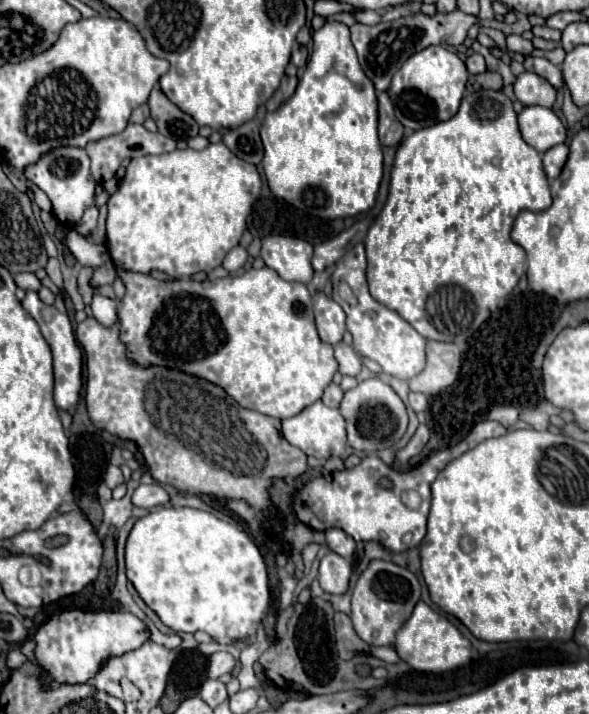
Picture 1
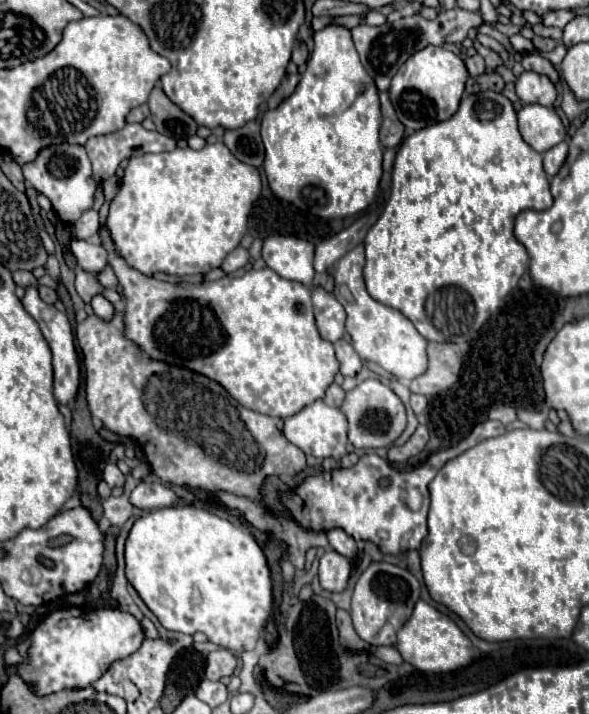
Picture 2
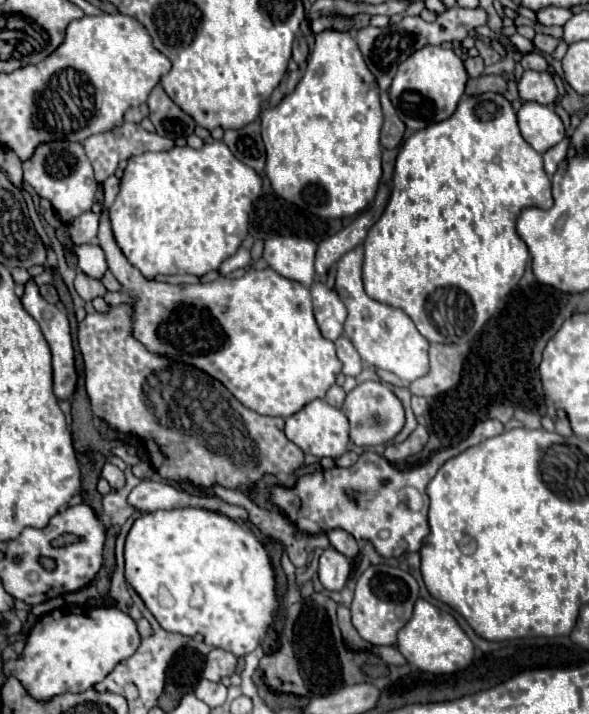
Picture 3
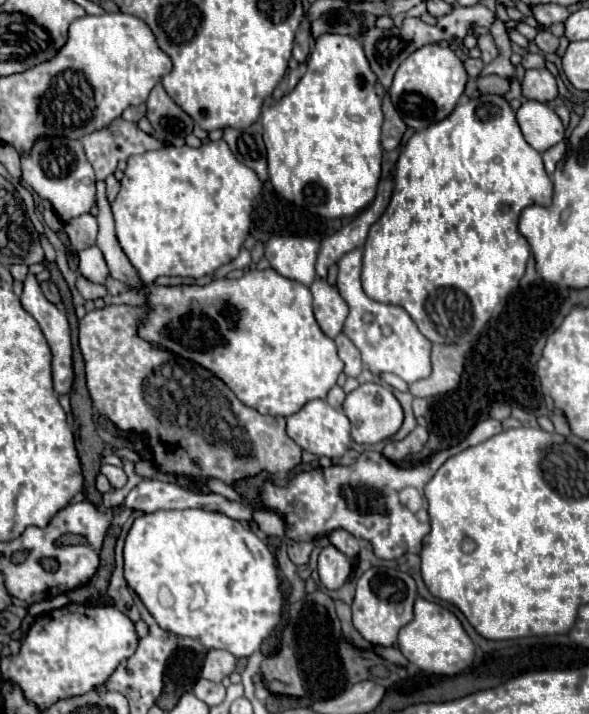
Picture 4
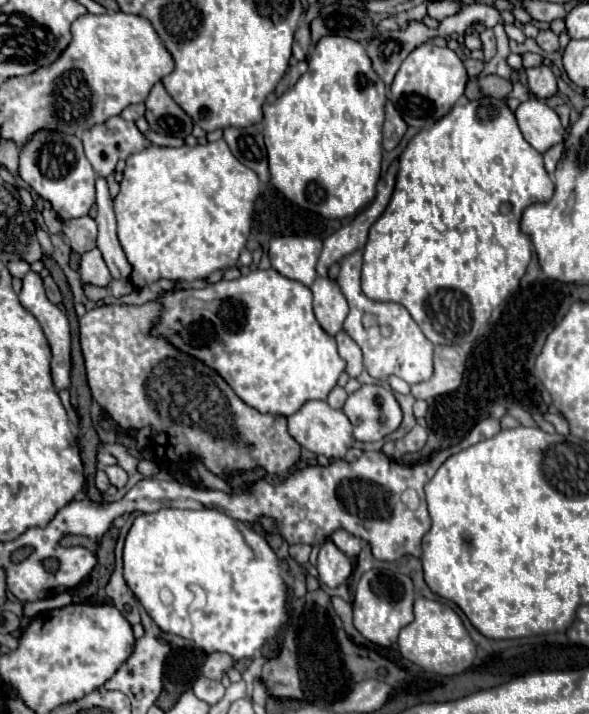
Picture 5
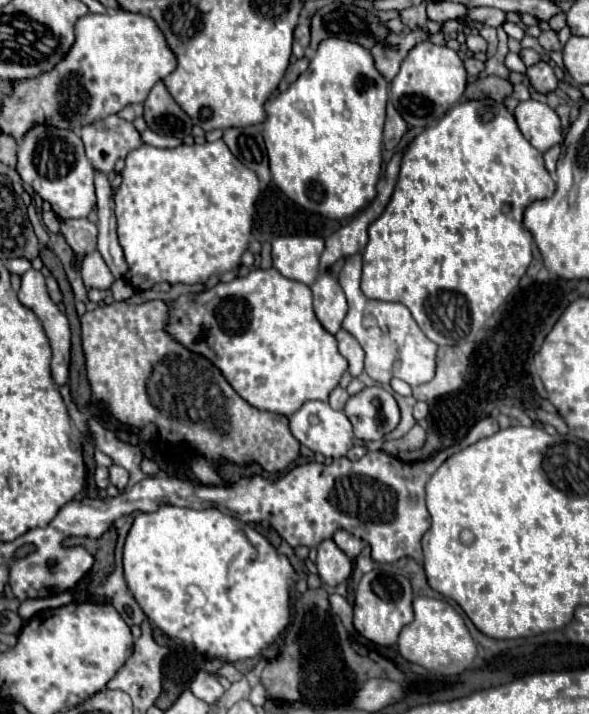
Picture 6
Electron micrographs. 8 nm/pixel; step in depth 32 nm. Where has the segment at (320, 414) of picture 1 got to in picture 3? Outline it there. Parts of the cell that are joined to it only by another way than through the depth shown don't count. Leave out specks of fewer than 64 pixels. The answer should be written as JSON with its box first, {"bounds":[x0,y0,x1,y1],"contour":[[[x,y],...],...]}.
{"bounds":[284,400,350,460],"contour":[[[312,400],[300,412],[288,416],[284,432],[296,446],[300,446],[304,452],[314,454],[318,458],[328,456],[336,460],[348,450],[348,444],[350,444],[348,418],[340,408],[332,408],[326,400]]]}

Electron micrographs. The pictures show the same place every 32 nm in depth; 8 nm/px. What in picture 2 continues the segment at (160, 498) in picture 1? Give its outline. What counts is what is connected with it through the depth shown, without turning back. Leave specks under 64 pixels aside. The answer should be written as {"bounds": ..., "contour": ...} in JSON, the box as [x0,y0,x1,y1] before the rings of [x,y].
{"bounds":[130,482,180,510],"contour":[[[140,482],[130,494],[130,504],[140,510],[168,508],[178,502],[180,498],[176,496],[176,492],[160,482]]]}

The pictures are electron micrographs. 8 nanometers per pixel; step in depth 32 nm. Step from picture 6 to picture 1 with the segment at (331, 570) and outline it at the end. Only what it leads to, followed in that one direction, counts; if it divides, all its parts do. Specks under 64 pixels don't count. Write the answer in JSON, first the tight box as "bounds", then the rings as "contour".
{"bounds":[318,552,352,594],"contour":[[[328,552],[320,560],[320,572],[318,572],[322,590],[328,594],[344,594],[348,590],[350,572],[352,572],[350,560],[338,556],[336,552]]]}

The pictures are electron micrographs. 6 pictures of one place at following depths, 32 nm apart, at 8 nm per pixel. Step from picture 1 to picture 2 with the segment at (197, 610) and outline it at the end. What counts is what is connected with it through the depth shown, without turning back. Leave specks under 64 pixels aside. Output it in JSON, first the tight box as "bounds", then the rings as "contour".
{"bounds":[124,506,274,654],"contour":[[[210,506],[152,510],[134,522],[126,538],[124,556],[128,582],[166,630],[190,636],[204,632],[208,642],[238,654],[256,646],[274,608],[272,576],[264,550],[242,520]]]}

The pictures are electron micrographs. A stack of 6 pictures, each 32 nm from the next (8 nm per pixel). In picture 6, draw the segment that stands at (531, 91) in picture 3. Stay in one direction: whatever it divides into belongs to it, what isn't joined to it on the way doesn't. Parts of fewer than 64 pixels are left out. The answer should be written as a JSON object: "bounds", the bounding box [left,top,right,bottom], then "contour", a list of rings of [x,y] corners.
{"bounds":[526,60,558,92],"contour":[[[544,60],[536,62],[534,66],[530,66],[528,72],[526,72],[526,76],[528,76],[530,84],[532,84],[538,92],[554,92],[554,90],[556,90],[558,80],[556,80],[556,76],[554,76],[552,66],[550,66],[548,62],[544,62]]]}

